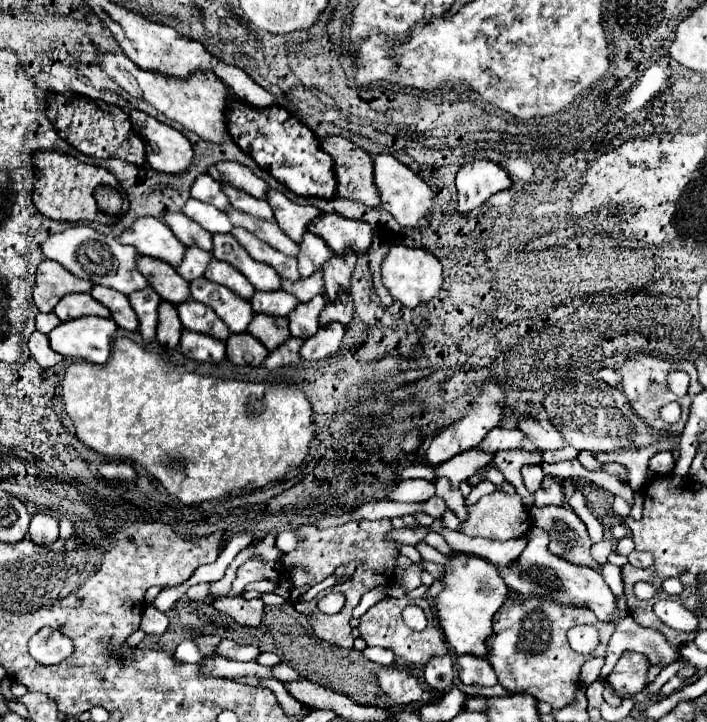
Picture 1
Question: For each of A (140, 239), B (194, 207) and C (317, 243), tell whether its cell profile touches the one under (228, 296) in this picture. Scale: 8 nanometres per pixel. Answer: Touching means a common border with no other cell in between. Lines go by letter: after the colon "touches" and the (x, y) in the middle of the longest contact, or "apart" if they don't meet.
A: apart
B: apart
C: apart

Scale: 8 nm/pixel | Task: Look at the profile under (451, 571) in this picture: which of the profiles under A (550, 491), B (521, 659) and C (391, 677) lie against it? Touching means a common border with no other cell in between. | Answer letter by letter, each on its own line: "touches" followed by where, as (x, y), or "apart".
A: apart
B: touches (495, 613)
C: apart

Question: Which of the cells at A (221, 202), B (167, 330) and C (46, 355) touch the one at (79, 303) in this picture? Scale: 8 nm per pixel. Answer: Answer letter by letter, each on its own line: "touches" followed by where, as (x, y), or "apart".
A: apart
B: apart
C: apart

